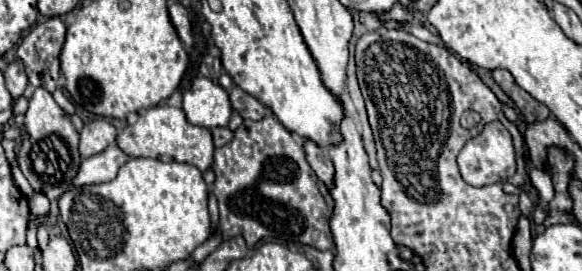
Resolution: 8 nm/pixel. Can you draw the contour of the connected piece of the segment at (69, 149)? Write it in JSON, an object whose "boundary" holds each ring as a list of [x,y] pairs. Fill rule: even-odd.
{"boundary":[[[37,87],[29,99],[29,109],[25,113],[25,129],[27,137],[19,145],[17,153],[19,167],[37,193],[47,195],[49,201],[57,201],[65,191],[71,189],[71,179],[79,171],[79,131],[73,127],[65,111],[55,103],[53,95],[43,87]]]}

